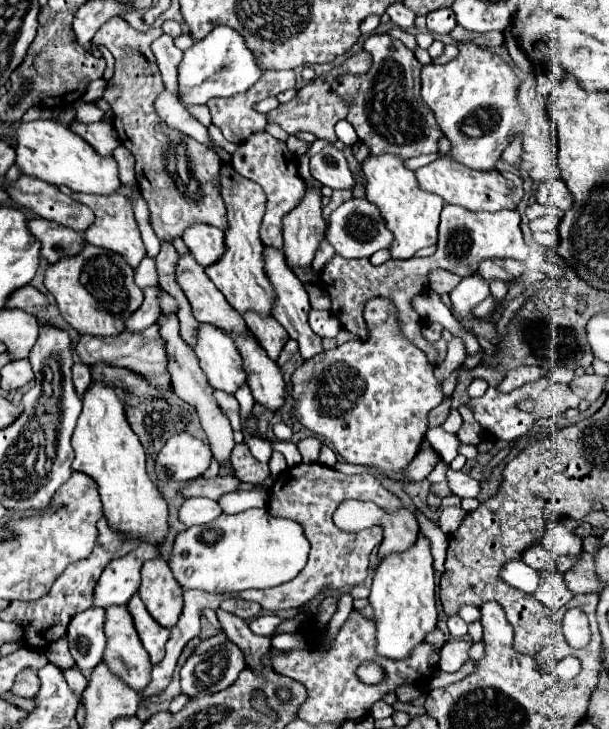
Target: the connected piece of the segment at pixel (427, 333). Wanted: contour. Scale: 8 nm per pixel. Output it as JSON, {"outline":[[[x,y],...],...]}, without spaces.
{"outline":[[[427,323],[421,329],[422,336],[430,343],[434,343],[441,338],[443,326],[439,323]]]}

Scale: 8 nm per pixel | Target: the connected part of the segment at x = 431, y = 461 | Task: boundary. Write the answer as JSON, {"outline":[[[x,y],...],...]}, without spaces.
{"outline":[[[421,449],[415,455],[415,459],[405,467],[403,477],[409,479],[409,481],[421,481],[433,471],[437,461],[439,461],[439,455],[433,449]]]}

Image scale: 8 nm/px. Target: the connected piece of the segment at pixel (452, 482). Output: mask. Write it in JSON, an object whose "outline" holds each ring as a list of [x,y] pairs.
{"outline":[[[447,471],[447,481],[449,481],[449,489],[459,495],[459,497],[479,497],[481,493],[481,481],[461,473],[461,471]]]}

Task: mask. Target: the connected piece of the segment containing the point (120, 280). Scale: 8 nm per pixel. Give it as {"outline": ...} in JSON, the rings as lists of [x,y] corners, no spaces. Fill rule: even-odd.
{"outline":[[[83,243],[83,249],[45,269],[45,287],[57,299],[63,319],[81,335],[119,335],[123,319],[143,303],[143,291],[133,283],[133,269],[119,253]]]}

